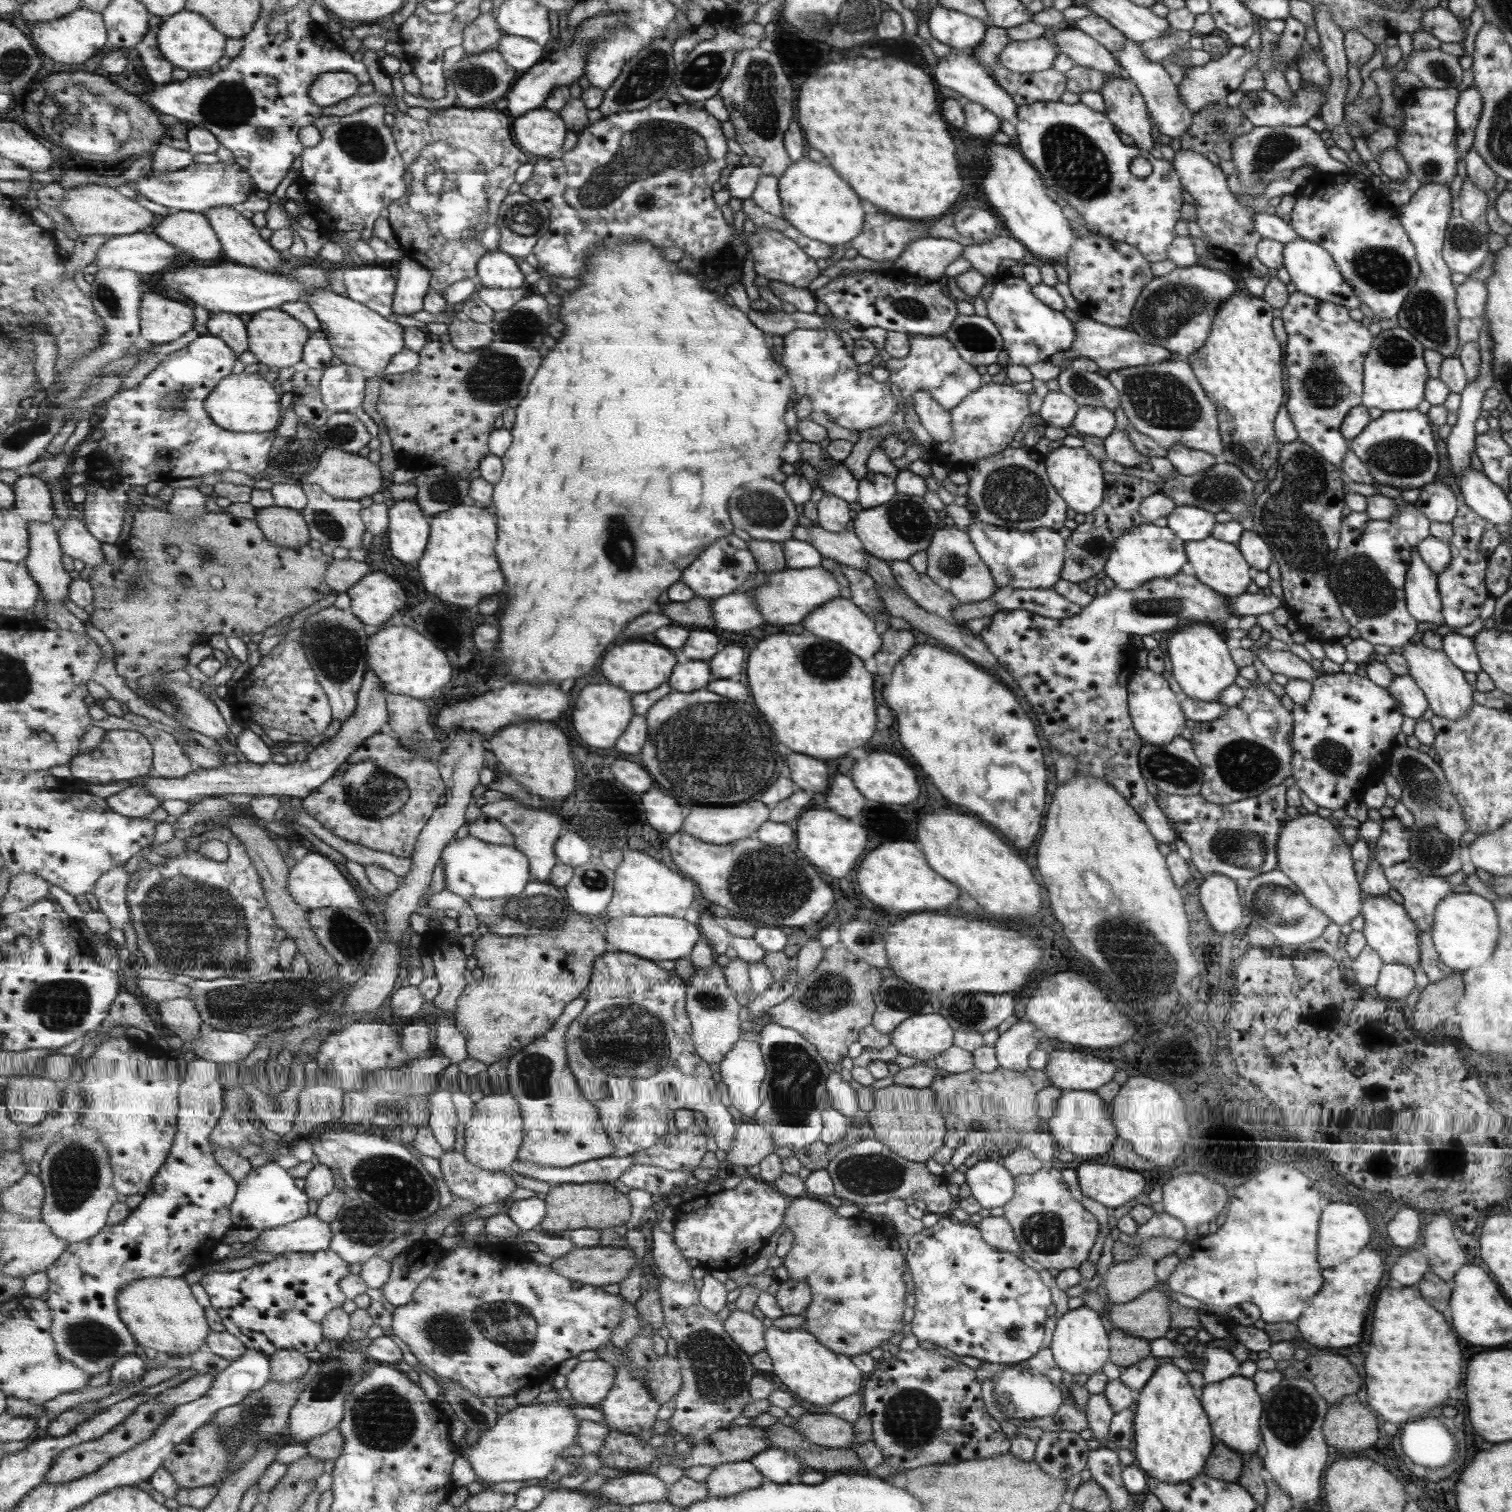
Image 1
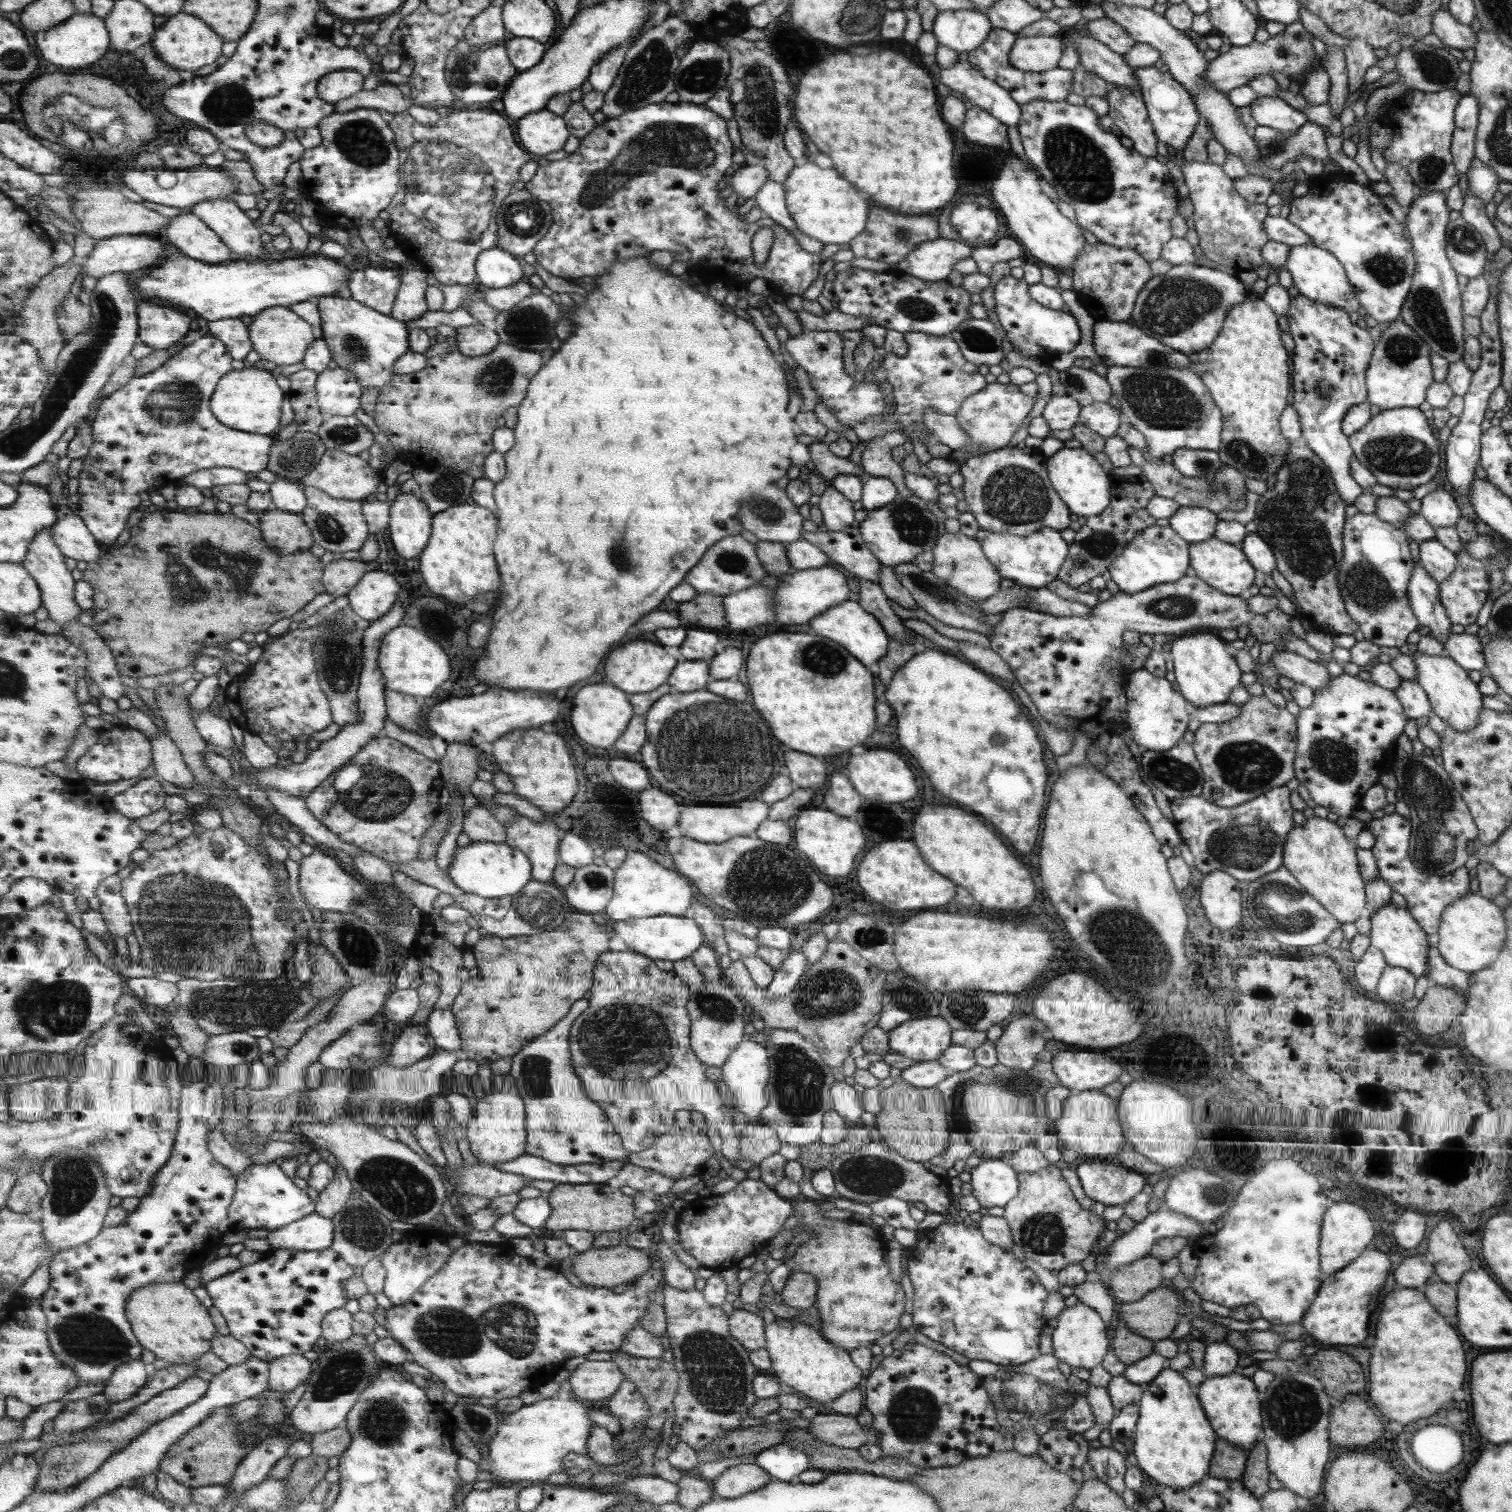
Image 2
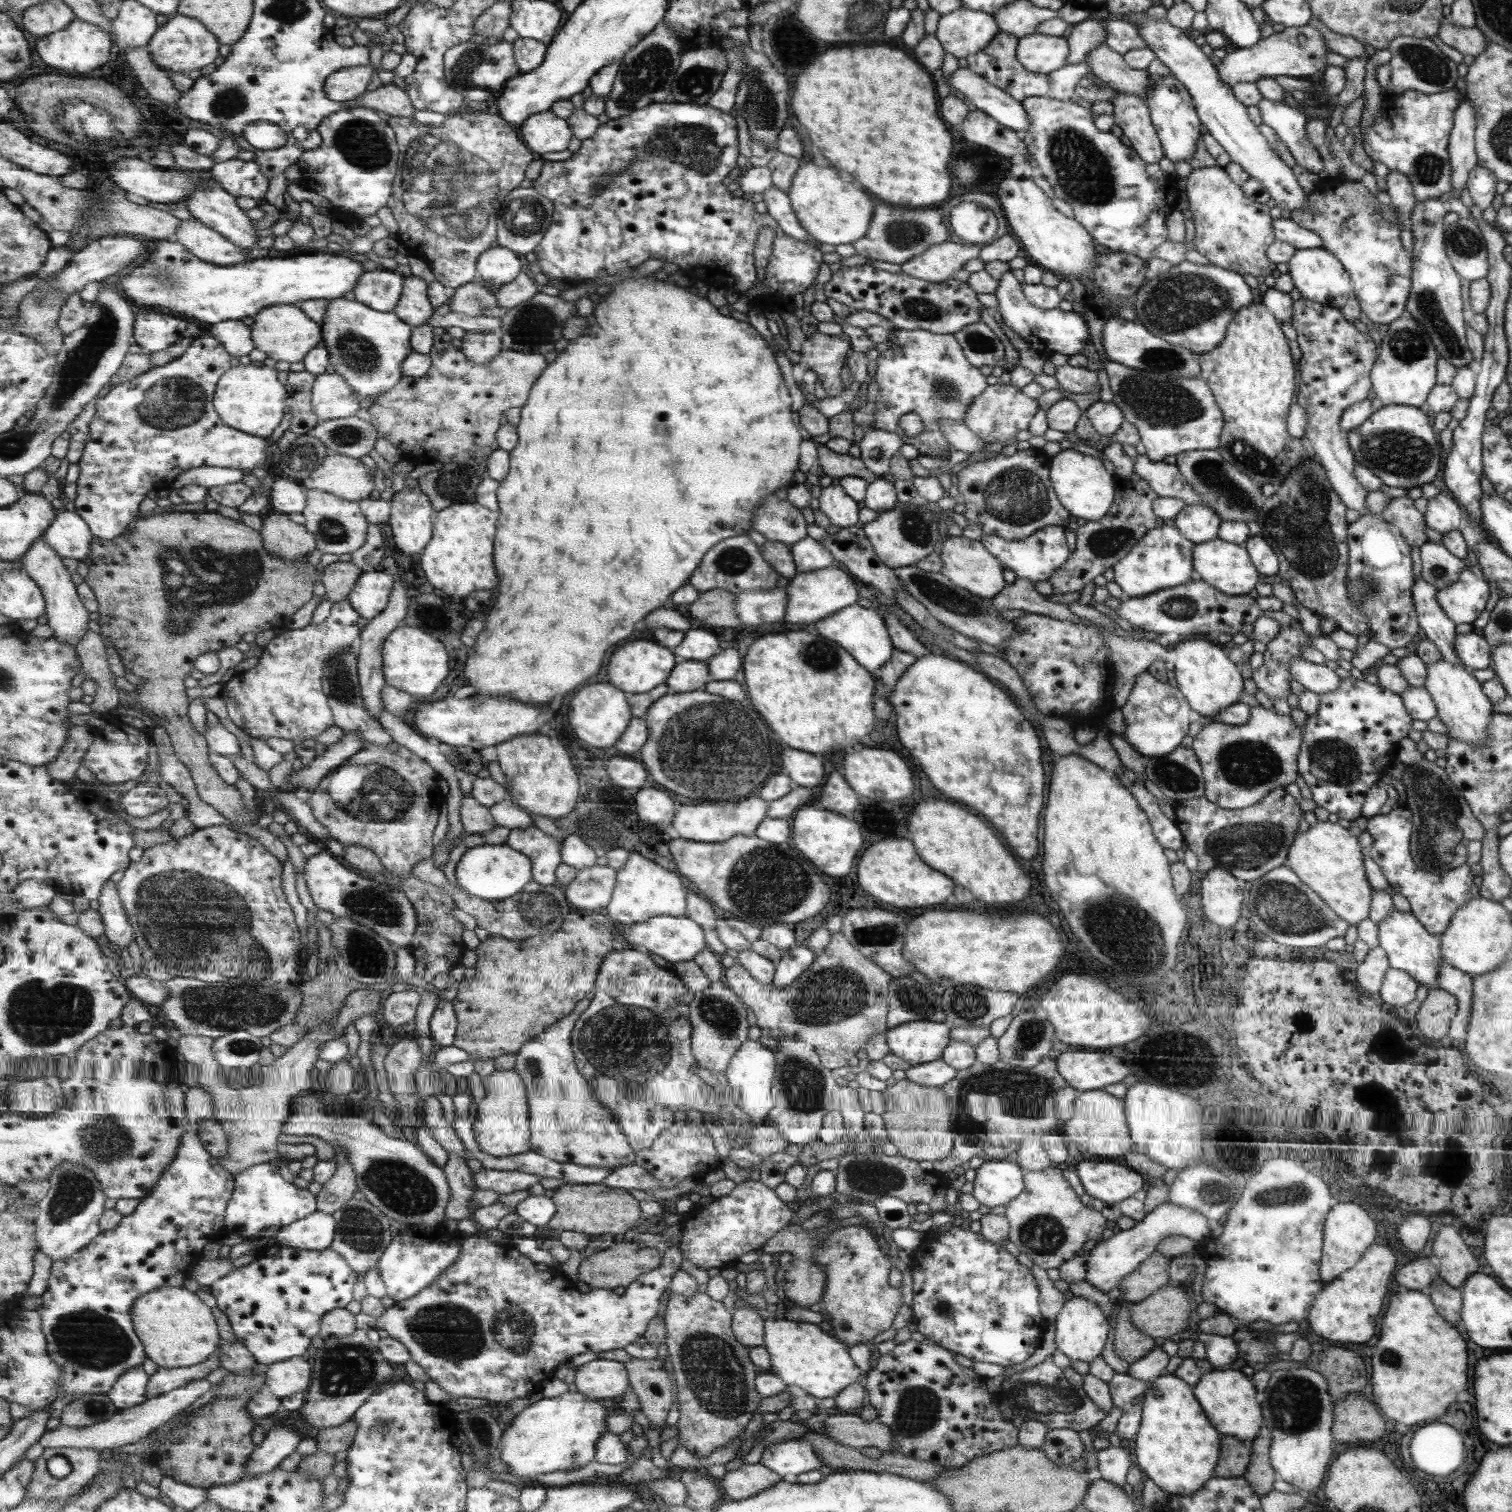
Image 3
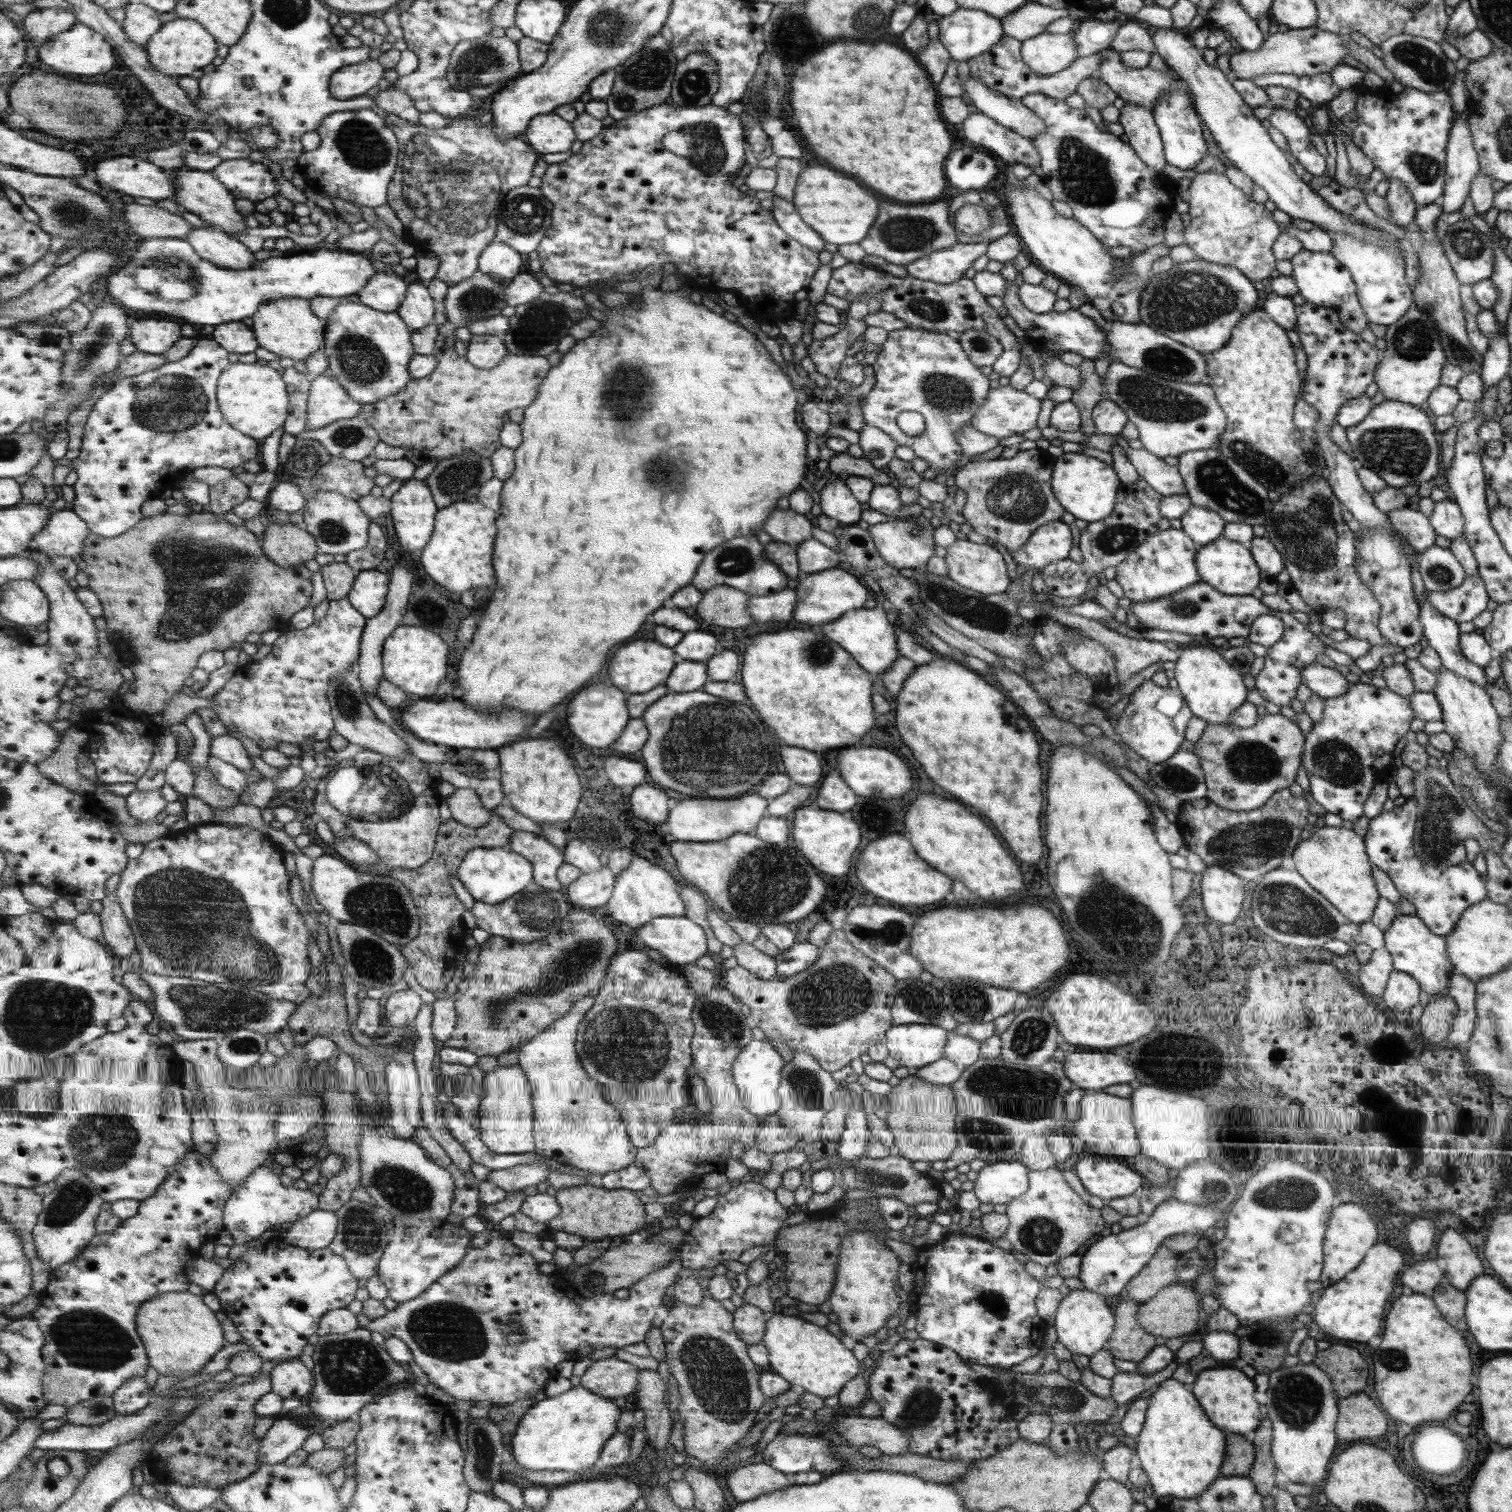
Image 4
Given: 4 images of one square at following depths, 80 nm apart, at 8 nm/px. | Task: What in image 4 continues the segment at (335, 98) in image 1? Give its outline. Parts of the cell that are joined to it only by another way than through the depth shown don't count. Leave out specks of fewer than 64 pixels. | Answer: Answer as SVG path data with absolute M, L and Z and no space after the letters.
M367 60L344 67L331 78L331 93L339 100L352 100L367 95L385 74L379 60Z

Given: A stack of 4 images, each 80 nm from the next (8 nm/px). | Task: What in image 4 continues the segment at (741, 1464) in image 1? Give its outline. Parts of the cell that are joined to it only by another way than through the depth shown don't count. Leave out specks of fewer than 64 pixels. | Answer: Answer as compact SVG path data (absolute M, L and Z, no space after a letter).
M763 1463L738 1467L721 1479L730 1500L736 1503L755 1500L759 1495L789 1485L785 1474Z

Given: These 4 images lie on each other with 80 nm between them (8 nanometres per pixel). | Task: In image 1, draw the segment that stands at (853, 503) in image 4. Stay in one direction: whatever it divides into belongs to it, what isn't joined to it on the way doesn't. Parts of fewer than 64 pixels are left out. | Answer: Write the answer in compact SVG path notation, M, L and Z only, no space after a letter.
M823 492L823 496L815 503L817 513L815 524L827 532L845 530L845 524L851 520L845 500Z

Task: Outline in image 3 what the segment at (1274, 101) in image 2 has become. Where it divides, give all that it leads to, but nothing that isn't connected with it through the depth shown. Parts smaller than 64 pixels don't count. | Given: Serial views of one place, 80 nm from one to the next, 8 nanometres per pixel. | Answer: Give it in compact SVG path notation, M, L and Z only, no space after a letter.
M1262 99L1256 106L1261 123L1274 130L1274 134L1287 147L1297 166L1313 174L1321 172L1321 157L1307 141L1306 123L1309 118L1290 102Z

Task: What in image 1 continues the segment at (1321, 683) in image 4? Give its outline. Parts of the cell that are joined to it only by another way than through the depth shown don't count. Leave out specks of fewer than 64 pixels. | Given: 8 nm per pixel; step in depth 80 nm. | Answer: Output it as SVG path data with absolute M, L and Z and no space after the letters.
M1266 646L1254 650L1254 656L1273 674L1281 674L1289 680L1313 682L1322 675L1319 669L1312 669L1313 663L1307 663L1290 651L1269 650Z

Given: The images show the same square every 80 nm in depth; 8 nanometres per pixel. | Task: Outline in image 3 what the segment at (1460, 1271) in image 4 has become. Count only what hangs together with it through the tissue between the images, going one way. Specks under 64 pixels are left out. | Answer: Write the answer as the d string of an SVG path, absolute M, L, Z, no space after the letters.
M1441 1226L1431 1242L1431 1257L1434 1259L1437 1274L1453 1288L1462 1284L1477 1270L1477 1262L1451 1226Z

